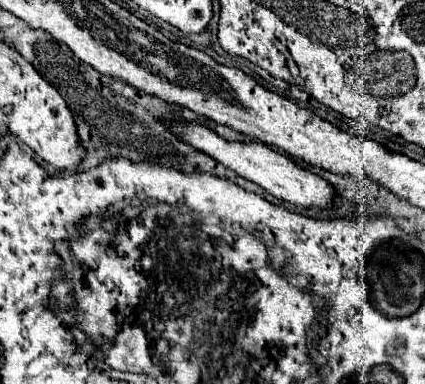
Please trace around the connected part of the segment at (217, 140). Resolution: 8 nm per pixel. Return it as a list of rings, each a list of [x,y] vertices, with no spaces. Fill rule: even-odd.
[[[174,125],[174,133],[178,133],[180,137],[186,137],[186,141],[190,141],[190,145],[194,145],[196,149],[214,157],[216,161],[220,161],[222,165],[226,165],[240,177],[254,181],[256,185],[260,185],[264,191],[268,191],[270,195],[274,195],[280,201],[300,205],[300,207],[310,207],[314,211],[332,209],[336,203],[338,193],[326,179],[306,171],[304,167],[296,165],[288,155],[274,151],[262,143],[228,143],[202,125]]]

